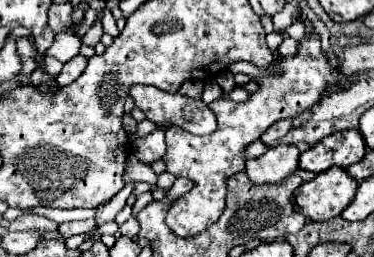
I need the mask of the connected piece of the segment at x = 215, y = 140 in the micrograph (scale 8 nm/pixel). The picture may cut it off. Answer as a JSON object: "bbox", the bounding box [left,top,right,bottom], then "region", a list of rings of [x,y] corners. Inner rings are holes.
{"bbox":[163,20,329,238],"region":[[[303,20],[303,24],[307,28],[307,38],[301,40],[297,56],[293,58],[281,56],[279,76],[273,76],[273,78],[263,76],[257,82],[259,90],[251,94],[251,98],[243,104],[237,104],[225,98],[209,104],[209,108],[217,116],[217,130],[213,134],[195,136],[195,134],[189,134],[187,130],[181,130],[179,126],[171,126],[165,132],[167,150],[165,150],[163,162],[167,166],[167,172],[171,172],[177,178],[183,176],[195,182],[191,192],[175,200],[175,204],[171,206],[165,218],[165,224],[171,228],[173,234],[183,236],[183,238],[195,236],[203,232],[205,228],[209,228],[213,222],[217,222],[217,218],[225,210],[227,178],[245,168],[245,156],[243,156],[245,146],[257,140],[277,120],[295,118],[321,100],[327,88],[327,80],[329,80],[327,56],[321,52],[321,44],[319,44],[319,38],[315,36],[313,26],[307,20]]]}

